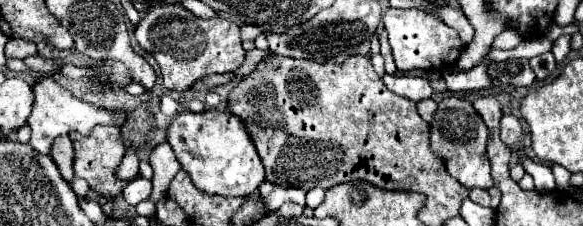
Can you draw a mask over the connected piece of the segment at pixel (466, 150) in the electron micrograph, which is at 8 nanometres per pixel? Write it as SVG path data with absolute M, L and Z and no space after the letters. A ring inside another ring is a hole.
M446 97L438 103L438 115L434 117L434 127L430 129L432 149L442 157L446 163L448 173L462 183L466 189L490 189L492 177L490 177L490 161L486 155L486 139L488 129L482 121L482 117L474 111L472 103L460 97Z

